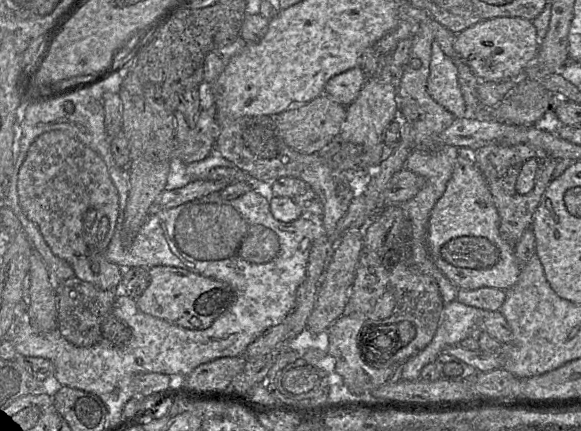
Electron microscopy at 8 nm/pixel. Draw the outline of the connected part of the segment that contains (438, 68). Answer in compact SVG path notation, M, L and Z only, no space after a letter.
M435 40L432 42L427 90L431 97L455 118L465 118L466 105L458 81L458 68Z

